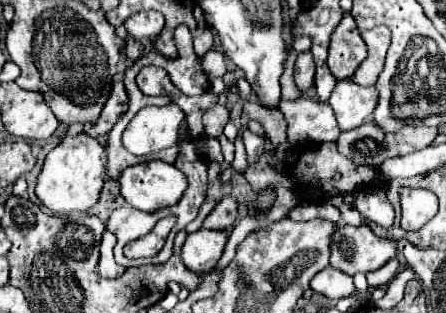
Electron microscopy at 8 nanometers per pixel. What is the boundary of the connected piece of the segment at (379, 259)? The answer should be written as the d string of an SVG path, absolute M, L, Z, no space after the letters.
M344 225L334 235L330 265L346 275L376 271L396 255L396 243L374 237L374 233L362 225L360 229Z

